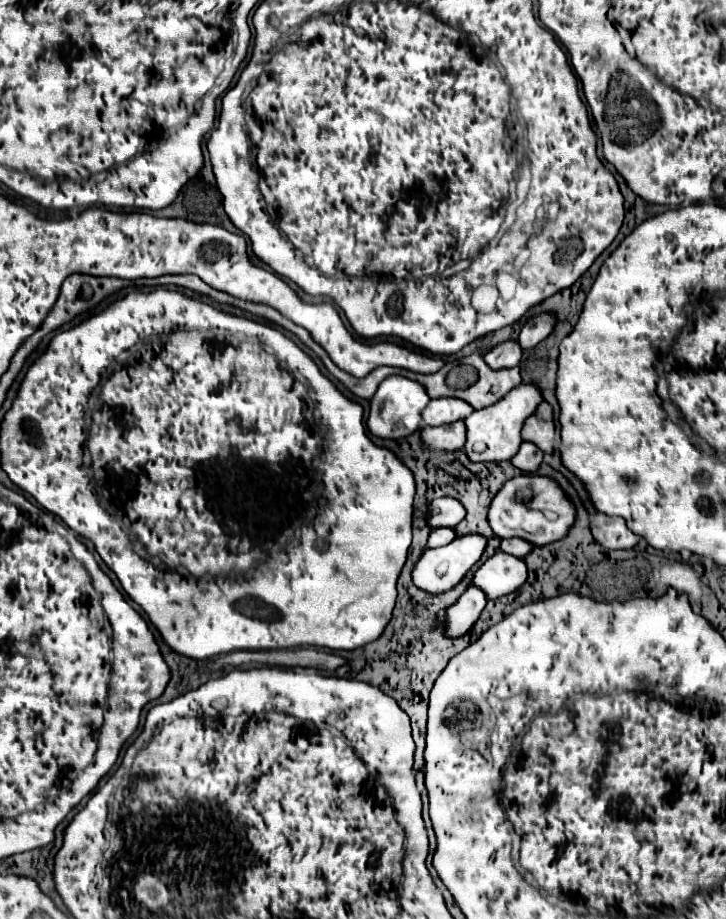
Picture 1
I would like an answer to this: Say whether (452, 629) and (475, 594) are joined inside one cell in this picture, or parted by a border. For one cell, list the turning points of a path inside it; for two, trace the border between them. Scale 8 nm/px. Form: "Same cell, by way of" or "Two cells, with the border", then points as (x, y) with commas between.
Same cell, by way of (463, 607)

